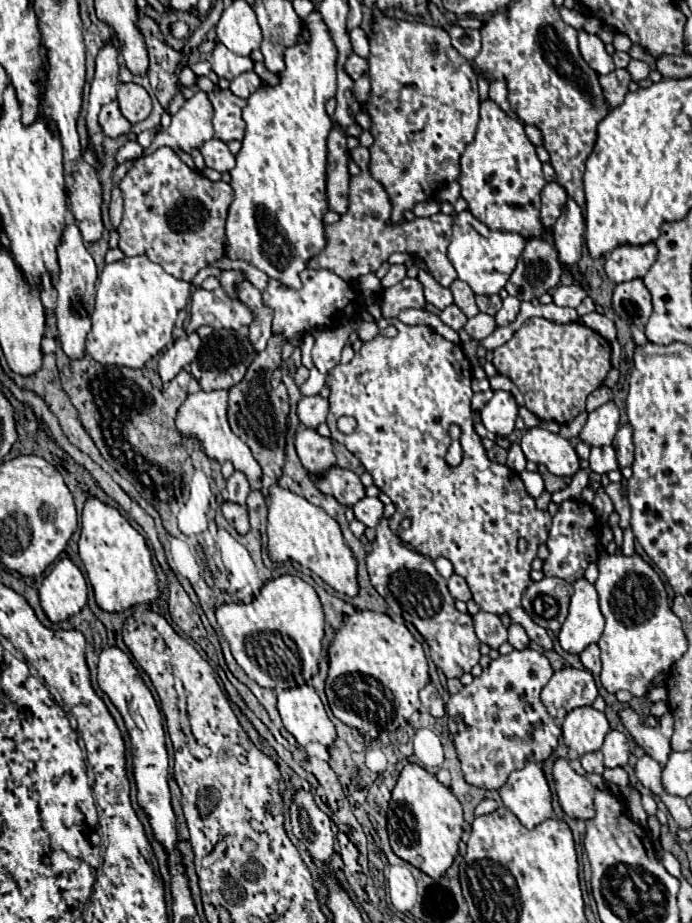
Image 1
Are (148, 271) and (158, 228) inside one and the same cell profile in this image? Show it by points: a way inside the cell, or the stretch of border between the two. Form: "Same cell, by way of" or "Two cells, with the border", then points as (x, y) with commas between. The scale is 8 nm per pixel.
Two cells, with the border (125, 256), (146, 255), (150, 260), (161, 264), (161, 267), (164, 267), (166, 272), (177, 276), (179, 279), (191, 282)

